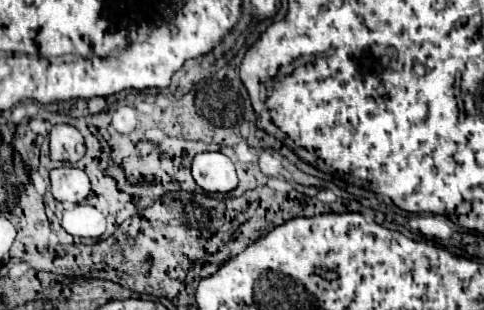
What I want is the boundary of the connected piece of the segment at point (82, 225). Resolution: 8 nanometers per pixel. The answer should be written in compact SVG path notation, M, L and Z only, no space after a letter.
M73 204L73 206L65 206L61 226L71 236L97 238L105 232L105 216L89 204Z

